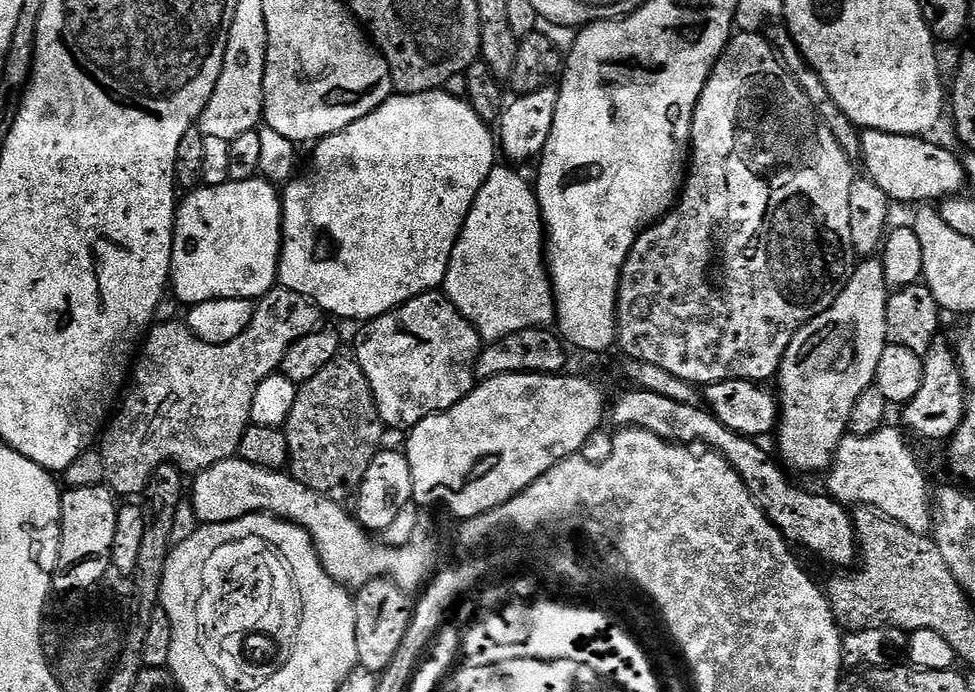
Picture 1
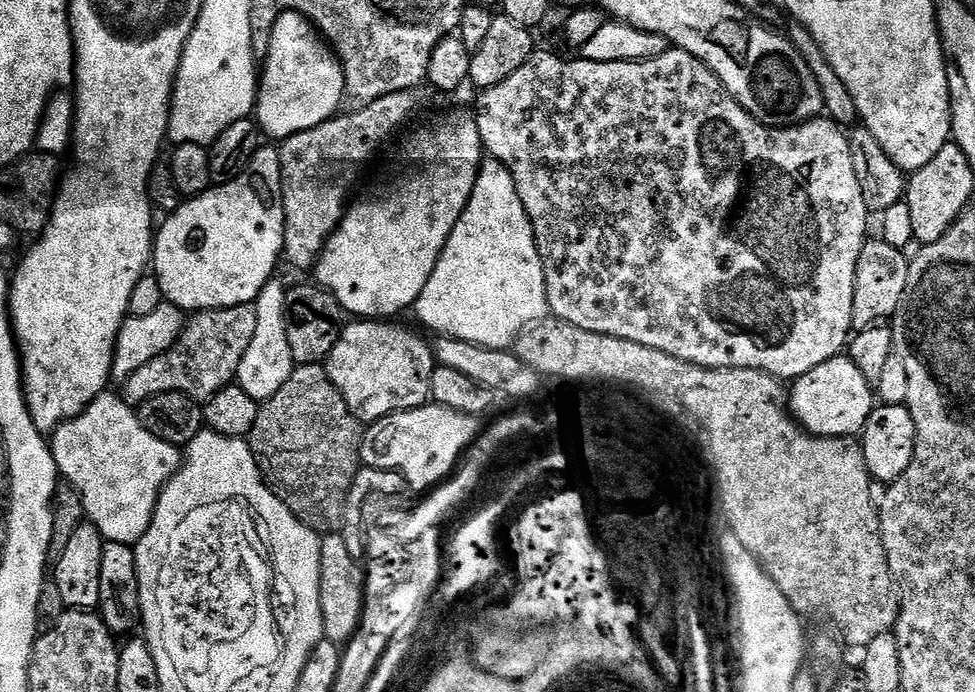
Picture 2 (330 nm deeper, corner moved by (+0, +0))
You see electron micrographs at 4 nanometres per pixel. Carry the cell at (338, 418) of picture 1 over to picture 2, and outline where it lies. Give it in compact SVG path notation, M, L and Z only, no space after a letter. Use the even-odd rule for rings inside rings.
M319 363L302 364L293 367L290 378L286 378L286 386L282 386L282 390L278 390L278 394L274 394L270 399L260 404L258 418L254 418L254 430L250 430L250 434L246 439L250 450L254 454L256 464L260 467L260 473L264 475L264 481L268 483L268 489L282 502L286 502L286 506L290 506L292 513L306 526L310 526L314 531L321 534L332 534L343 525L344 513L348 502L348 492L352 489L352 484L356 480L356 473L359 472L362 467L360 462L361 435L362 425L360 421L354 418L354 414L350 414L350 410L346 406L342 394L338 394L338 390L330 382L327 367L325 367L323 363Z

